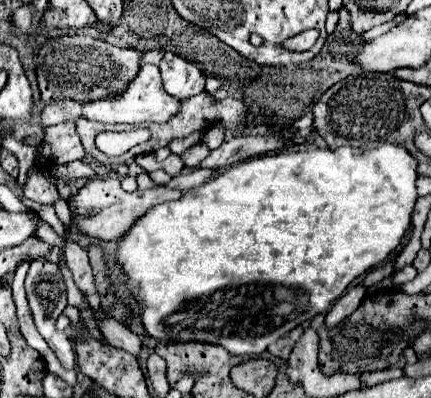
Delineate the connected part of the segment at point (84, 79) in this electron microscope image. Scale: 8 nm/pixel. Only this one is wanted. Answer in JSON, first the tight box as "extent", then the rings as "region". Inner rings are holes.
{"extent":[35,35,145,103],"region":[[[63,35],[47,41],[35,57],[35,71],[39,79],[41,97],[45,103],[71,99],[89,103],[121,95],[127,85],[139,75],[145,51],[133,47],[119,47],[91,35]]]}

